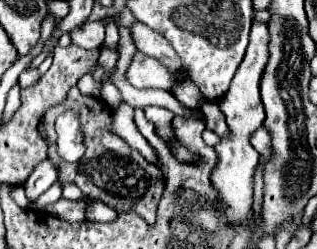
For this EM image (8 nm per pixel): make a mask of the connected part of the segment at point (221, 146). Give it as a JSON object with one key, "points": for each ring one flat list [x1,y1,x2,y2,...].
{"points":[[253,21,251,27,251,41,245,53,245,59,241,61,229,91,223,95,219,107,227,117,227,127,229,133,227,137,221,137,221,141,215,145,215,151,219,155,219,163,213,171,213,183,221,193,223,203,227,205,227,219,231,223,237,223,241,219,247,217,247,213,251,211,251,201,253,201,253,173,255,167,259,163,259,153,253,149,251,145,251,135,263,125,265,121,265,111,263,111,263,103,259,97,259,79,263,75,263,67,267,63,267,43,269,43,269,33,267,33,267,25,265,23,257,23]]}

